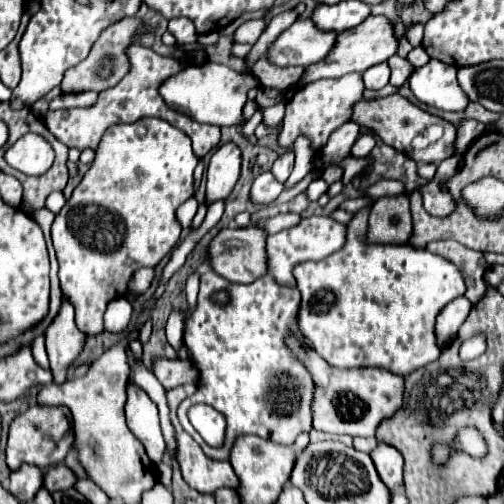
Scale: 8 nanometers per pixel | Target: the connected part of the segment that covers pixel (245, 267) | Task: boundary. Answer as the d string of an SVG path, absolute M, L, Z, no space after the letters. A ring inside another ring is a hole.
M229 226L223 228L213 242L209 244L209 262L211 268L221 274L223 278L227 278L229 282L237 282L237 284L251 284L257 278L267 274L267 254L265 254L265 238L267 232L259 226L247 226L247 228L237 228L237 226Z

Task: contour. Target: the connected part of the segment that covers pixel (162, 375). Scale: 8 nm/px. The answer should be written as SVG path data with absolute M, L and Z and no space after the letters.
M179 358L155 360L153 374L165 386L165 390L177 388L181 384L195 384L197 382L197 370L193 368L193 364L189 360L179 360Z

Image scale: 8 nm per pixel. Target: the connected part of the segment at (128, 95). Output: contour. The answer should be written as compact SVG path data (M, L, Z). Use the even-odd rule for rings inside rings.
M133 44L127 54L129 54L129 60L131 60L129 74L115 88L109 88L109 90L101 92L97 104L91 106L91 108L47 112L43 122L49 128L49 132L69 148L97 150L101 136L105 134L105 130L109 126L113 126L113 124L131 124L131 122L137 122L141 118L159 116L159 118L167 120L169 124L177 126L179 130L183 130L193 140L193 152L199 158L203 158L209 150L213 150L221 140L221 130L217 126L205 126L201 122L185 118L183 114L177 114L175 110L169 110L169 106L165 106L165 100L159 94L161 82L165 82L165 78L171 78L173 74L181 72L185 68L185 64L181 60L175 60L175 58L159 56L153 50L149 50L145 46L139 46L139 44Z

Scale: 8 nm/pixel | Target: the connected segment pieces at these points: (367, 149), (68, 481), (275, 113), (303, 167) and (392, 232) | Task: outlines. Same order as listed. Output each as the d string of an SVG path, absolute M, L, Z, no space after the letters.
M364 134L359 137L351 148L351 154L360 157L367 156L376 145L376 141L372 134Z
M57 464L51 470L45 472L45 482L43 486L49 492L57 492L57 490L69 490L73 488L73 482L77 482L77 476L73 474L71 468L67 468L65 464Z
M281 101L271 107L257 107L257 110L261 110L263 114L263 122L269 127L275 127L280 124L285 115L286 101Z
M299 138L295 142L295 148L293 148L293 152L295 152L295 166L293 166L291 176L283 184L285 188L293 188L297 182L301 182L311 172L313 158L311 158L311 150L309 148L311 148L311 142L307 142L305 138Z
M383 196L369 214L369 243L407 244L413 232L409 197Z

